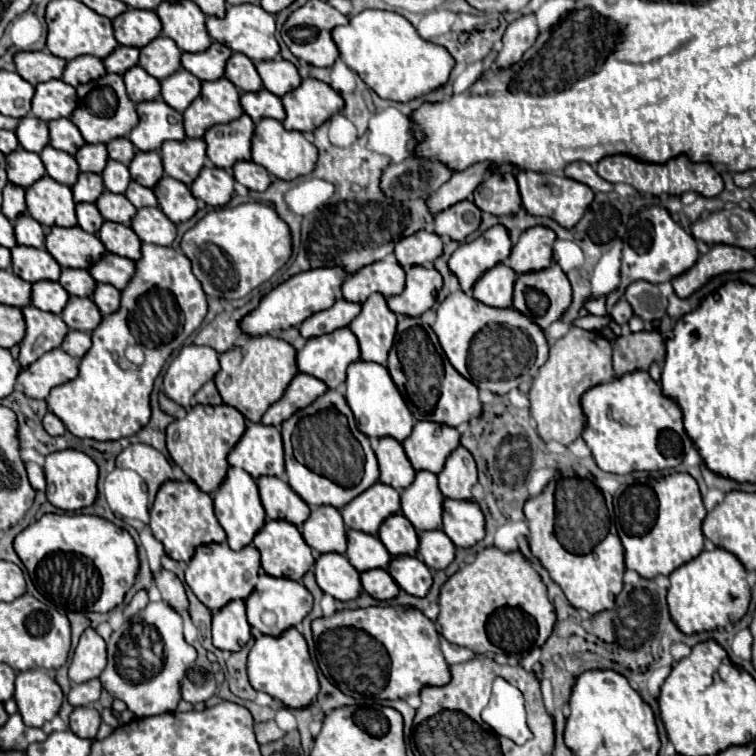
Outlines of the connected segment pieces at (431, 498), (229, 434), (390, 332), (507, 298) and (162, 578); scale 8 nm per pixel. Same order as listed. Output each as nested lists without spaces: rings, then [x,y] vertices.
[[[418,471],[410,487],[400,495],[402,515],[414,525],[416,533],[442,529],[442,511],[444,497],[438,489],[438,479],[434,473]]]
[[[196,405],[184,419],[172,421],[166,429],[166,445],[172,461],[204,491],[214,493],[228,473],[228,453],[236,447],[246,431],[246,419],[230,405]]]
[[[380,293],[370,295],[362,303],[360,315],[350,323],[350,331],[360,345],[360,359],[386,365],[390,345],[396,333],[396,315],[388,309]]]
[[[504,263],[488,269],[474,285],[474,299],[496,309],[512,307],[514,277],[518,275]]]
[[[162,569],[160,575],[156,577],[156,585],[162,593],[162,601],[166,601],[174,611],[178,611],[178,613],[188,611],[188,597],[186,597],[184,585],[174,573]]]

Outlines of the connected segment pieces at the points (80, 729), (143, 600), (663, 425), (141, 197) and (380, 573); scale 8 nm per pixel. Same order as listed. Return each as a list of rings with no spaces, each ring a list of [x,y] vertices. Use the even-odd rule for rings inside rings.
[[[76,707],[70,713],[70,731],[82,739],[96,739],[100,713],[94,707]]]
[[[138,591],[134,595],[134,599],[130,601],[130,605],[124,609],[124,619],[130,621],[130,617],[134,617],[134,613],[140,613],[146,605],[148,605],[148,593],[146,591]]]
[[[646,371],[592,387],[582,397],[582,409],[588,417],[582,439],[602,471],[626,475],[632,471],[672,469],[682,463],[684,427],[680,407],[662,395],[660,385]]]
[[[136,181],[130,183],[128,191],[126,191],[126,197],[130,199],[130,203],[136,207],[136,209],[142,209],[142,207],[158,207],[158,201],[154,197],[154,191],[148,189],[148,187],[142,187],[138,185]]]
[[[384,569],[364,571],[360,575],[360,579],[362,579],[364,591],[378,601],[390,601],[390,599],[398,597],[398,593],[400,593],[400,587],[396,585],[396,581]]]

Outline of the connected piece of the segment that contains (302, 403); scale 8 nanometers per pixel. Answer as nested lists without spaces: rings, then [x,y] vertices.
[[[298,373],[292,383],[286,389],[286,395],[280,399],[280,403],[274,403],[262,417],[264,425],[274,425],[280,427],[282,421],[290,419],[298,409],[304,409],[306,405],[310,405],[310,401],[316,401],[318,397],[322,397],[322,393],[326,393],[326,385],[306,373]]]

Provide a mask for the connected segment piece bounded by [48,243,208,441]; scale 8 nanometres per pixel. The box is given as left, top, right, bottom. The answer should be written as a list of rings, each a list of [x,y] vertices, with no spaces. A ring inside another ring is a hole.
[[[142,245],[142,259],[136,261],[136,275],[122,291],[122,305],[116,313],[106,315],[92,333],[92,347],[80,361],[76,379],[54,387],[48,397],[48,409],[80,439],[118,441],[138,433],[150,421],[150,393],[170,353],[196,331],[208,303],[202,283],[190,269],[190,259],[182,251],[160,245]],[[136,281],[140,285],[136,285]],[[180,317],[180,323],[178,323]],[[128,345],[140,345],[146,361],[142,369],[124,357]]]

